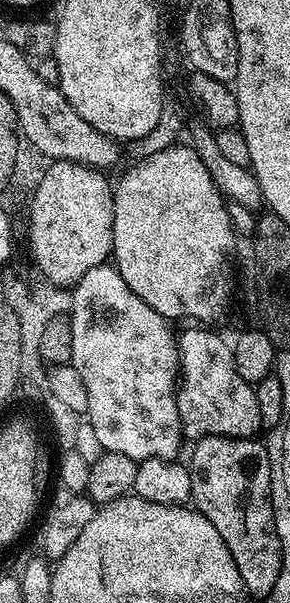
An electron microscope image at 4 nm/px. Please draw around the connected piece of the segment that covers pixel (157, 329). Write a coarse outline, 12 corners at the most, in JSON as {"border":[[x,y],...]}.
{"border":[[118,268],[72,288],[103,451],[179,458],[171,324]]}

